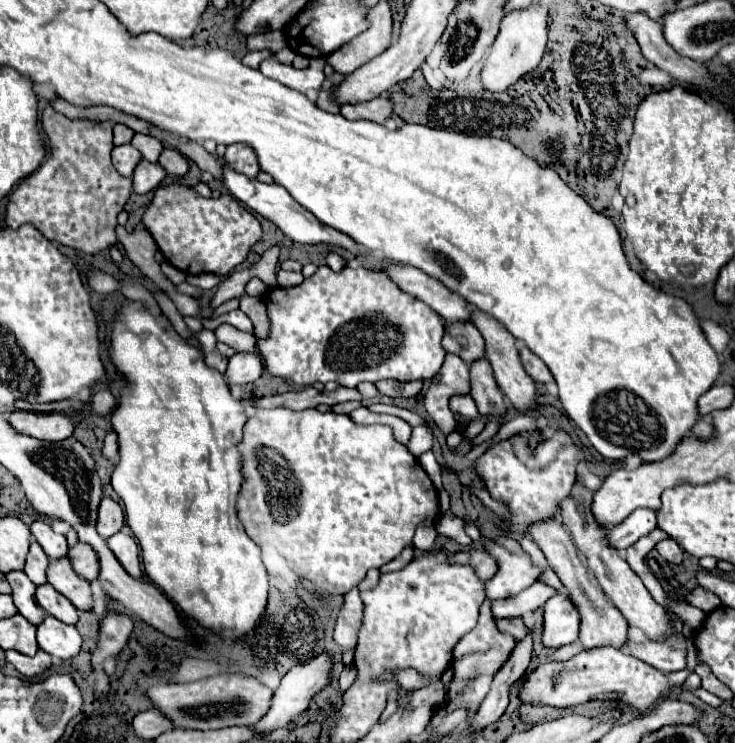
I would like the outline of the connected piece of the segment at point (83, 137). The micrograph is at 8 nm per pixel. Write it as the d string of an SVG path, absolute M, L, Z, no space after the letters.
M47 105L41 127L47 137L47 159L9 195L7 225L17 229L29 223L49 241L83 253L99 253L115 245L117 215L131 195L131 179L121 177L111 163L113 123L71 121Z

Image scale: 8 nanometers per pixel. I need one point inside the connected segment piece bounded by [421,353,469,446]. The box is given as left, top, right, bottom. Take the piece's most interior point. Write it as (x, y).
(453, 378)

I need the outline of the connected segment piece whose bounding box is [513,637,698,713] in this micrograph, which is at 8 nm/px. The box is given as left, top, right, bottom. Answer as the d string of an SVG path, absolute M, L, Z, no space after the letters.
M692 637L687 638L687 668L677 673L661 673L649 663L635 659L633 655L623 653L613 647L597 647L587 649L567 661L553 661L547 665L539 665L535 671L523 675L513 687L517 689L517 697L523 705L551 705L551 707L573 707L587 701L617 701L639 713L647 713L657 705L657 701L673 687L681 687L687 675L694 672L698 665L697 651Z

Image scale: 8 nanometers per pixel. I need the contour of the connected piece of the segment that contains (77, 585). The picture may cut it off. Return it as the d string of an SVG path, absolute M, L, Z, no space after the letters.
M61 557L61 561L49 561L47 581L49 581L61 595L65 595L79 611L89 611L89 609L93 609L91 587L89 587L89 583L87 583L85 579L77 577L77 573L71 569L67 557Z

